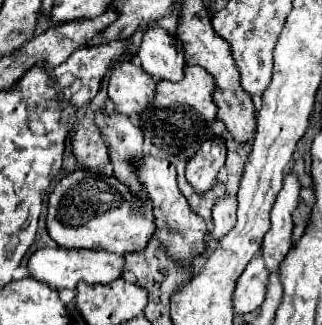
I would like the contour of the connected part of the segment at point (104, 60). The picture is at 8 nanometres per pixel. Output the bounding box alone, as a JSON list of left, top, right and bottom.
[53,40,127,106]

